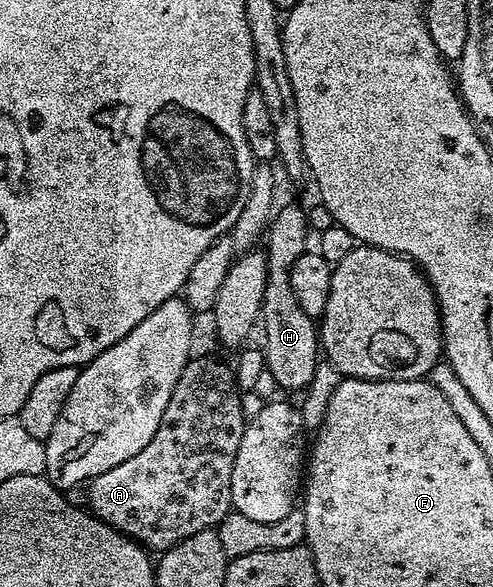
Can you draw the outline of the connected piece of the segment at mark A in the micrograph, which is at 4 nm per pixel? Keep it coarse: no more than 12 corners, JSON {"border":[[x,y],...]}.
{"border":[[231,365],[184,366],[150,444],[86,486],[152,552],[232,510]]}

